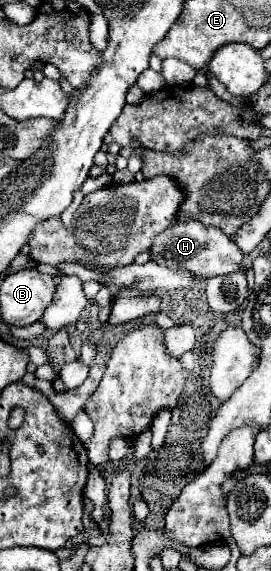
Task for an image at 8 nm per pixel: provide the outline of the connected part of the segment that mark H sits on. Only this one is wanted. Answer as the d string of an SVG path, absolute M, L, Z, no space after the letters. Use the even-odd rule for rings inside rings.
M188 221L188 223L178 223L170 225L164 233L160 233L154 239L154 245L150 249L154 255L154 261L172 269L188 269L198 277L216 277L216 275L230 275L236 271L244 271L242 267L242 257L244 253L232 245L232 241L216 227L206 227L198 221Z

